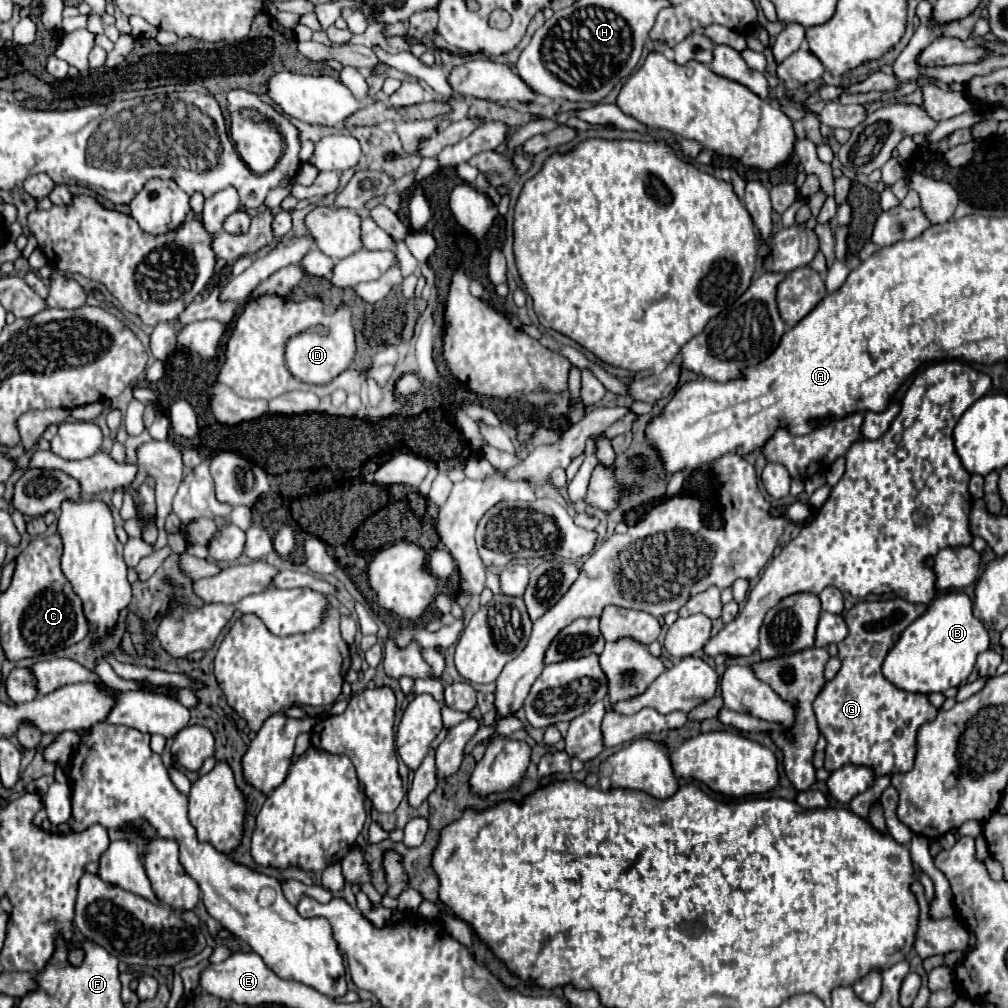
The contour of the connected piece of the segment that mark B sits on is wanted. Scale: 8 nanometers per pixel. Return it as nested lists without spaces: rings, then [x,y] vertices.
[[[964,592],[938,594],[928,610],[916,618],[888,652],[882,672],[900,690],[906,692],[944,692],[968,680],[976,666],[976,656],[990,646],[984,624],[972,614],[972,600]]]

